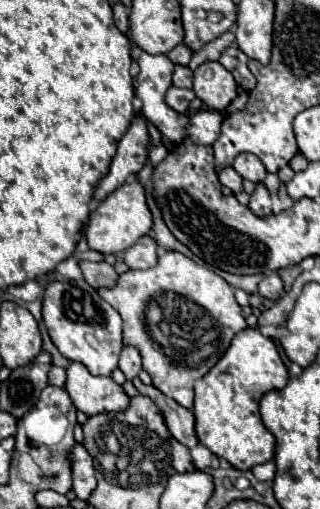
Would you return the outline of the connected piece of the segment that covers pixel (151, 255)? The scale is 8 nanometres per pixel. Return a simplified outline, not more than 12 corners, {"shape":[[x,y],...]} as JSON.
{"shape":[[151,236],[123,252],[131,270],[157,264],[157,244]]}

